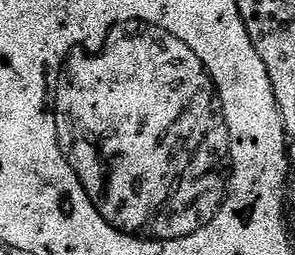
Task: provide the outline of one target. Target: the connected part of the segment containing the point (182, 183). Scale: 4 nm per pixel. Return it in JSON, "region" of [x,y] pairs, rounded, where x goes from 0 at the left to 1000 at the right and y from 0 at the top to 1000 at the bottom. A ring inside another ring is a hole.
{"region":[[[481,78],[441,82],[437,90],[403,90],[386,118],[369,122],[346,157],[342,192],[329,216],[271,216],[285,208],[247,208],[231,220],[224,259],[210,278],[210,306],[200,314],[197,337],[183,357],[183,447],[190,459],[190,518],[197,522],[197,553],[203,580],[217,592],[217,616],[231,643],[258,671],[258,686],[278,710],[278,725],[292,741],[292,757],[305,773],[305,788],[332,820],[332,835],[346,835],[346,851],[366,871],[376,890],[397,890],[407,906],[424,906],[434,922],[485,929],[495,937],[614,937],[617,929],[644,929],[658,914],[671,914],[671,898],[685,898],[712,867],[725,867],[725,851],[739,835],[739,820],[759,796],[766,761],[766,612],[773,608],[773,510],[766,506],[766,475],[759,471],[759,435],[746,420],[746,380],[732,365],[732,337],[712,302],[712,286],[685,255],[685,239],[671,239],[671,208],[658,208],[658,192],[644,192],[644,176],[631,176],[631,161],[603,161],[603,145],[590,145],[590,129],[576,129],[546,106],[512,106],[505,90],[488,90]]]}

